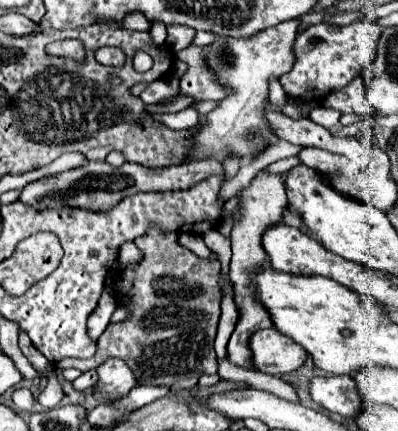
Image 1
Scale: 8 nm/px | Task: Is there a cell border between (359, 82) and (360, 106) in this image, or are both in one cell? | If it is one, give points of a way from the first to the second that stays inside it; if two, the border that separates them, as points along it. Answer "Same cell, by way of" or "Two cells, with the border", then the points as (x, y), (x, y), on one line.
Same cell, by way of (357, 95)

